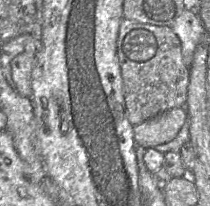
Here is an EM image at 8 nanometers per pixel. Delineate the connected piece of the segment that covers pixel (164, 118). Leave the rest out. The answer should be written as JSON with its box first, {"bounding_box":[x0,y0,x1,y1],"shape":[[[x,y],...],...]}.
{"bounding_box":[134,107,187,148],"shape":[[[185,107],[169,109],[134,127],[134,140],[144,148],[152,148],[173,140],[187,121]]]}

